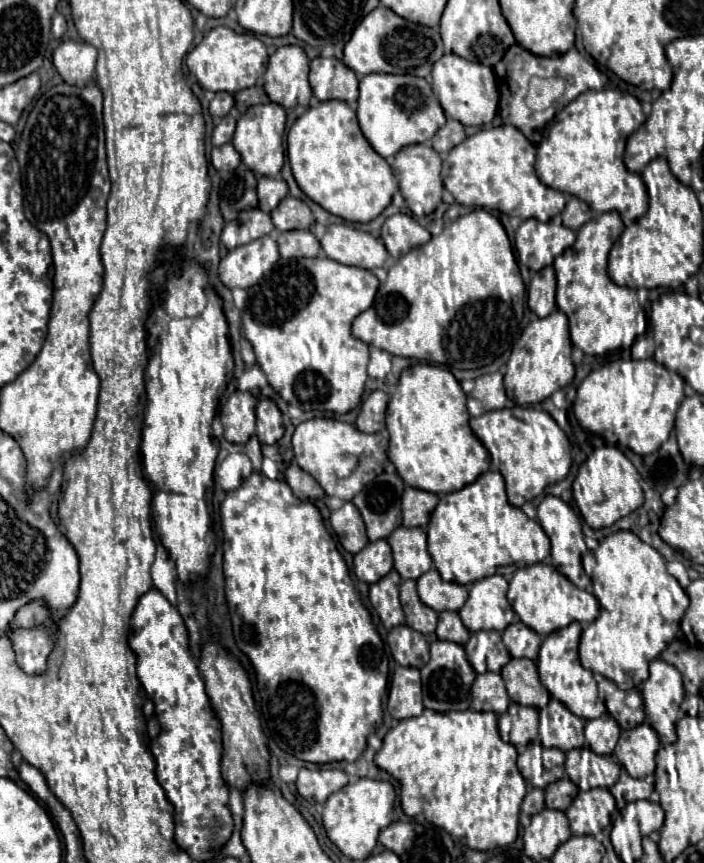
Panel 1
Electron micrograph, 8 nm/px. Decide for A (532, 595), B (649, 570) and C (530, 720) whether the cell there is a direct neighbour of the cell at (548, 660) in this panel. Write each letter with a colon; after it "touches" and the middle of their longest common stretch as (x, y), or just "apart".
A: touches (564, 627)
B: touches (579, 657)
C: apart

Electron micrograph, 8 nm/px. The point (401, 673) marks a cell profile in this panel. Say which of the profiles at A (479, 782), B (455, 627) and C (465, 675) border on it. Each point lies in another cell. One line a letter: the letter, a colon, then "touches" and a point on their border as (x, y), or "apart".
A: touches (411, 717)
B: apart
C: touches (421, 689)

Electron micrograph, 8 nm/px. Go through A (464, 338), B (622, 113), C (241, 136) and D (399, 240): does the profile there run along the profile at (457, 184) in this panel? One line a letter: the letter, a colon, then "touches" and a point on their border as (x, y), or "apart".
A: touches (487, 209)
B: touches (540, 179)
C: apart
D: apart

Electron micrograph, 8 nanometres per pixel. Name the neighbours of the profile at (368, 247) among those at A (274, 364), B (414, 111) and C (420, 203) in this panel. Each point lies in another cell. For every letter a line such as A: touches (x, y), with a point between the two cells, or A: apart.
A: touches (345, 263)
B: apart
C: apart

